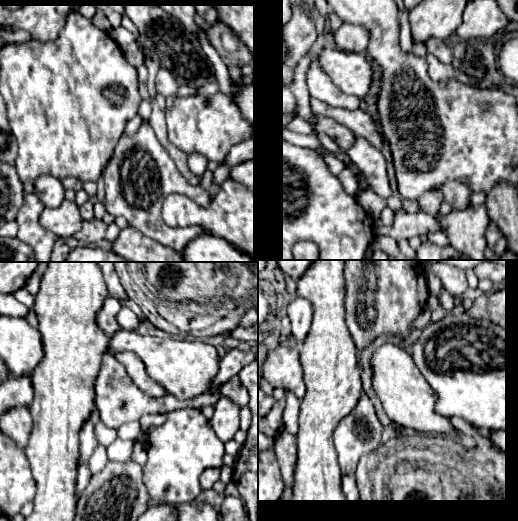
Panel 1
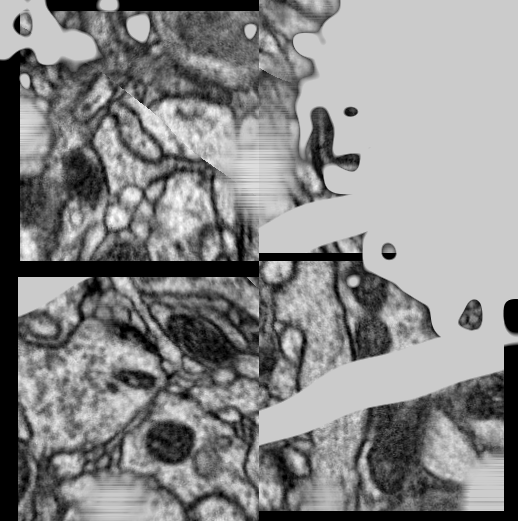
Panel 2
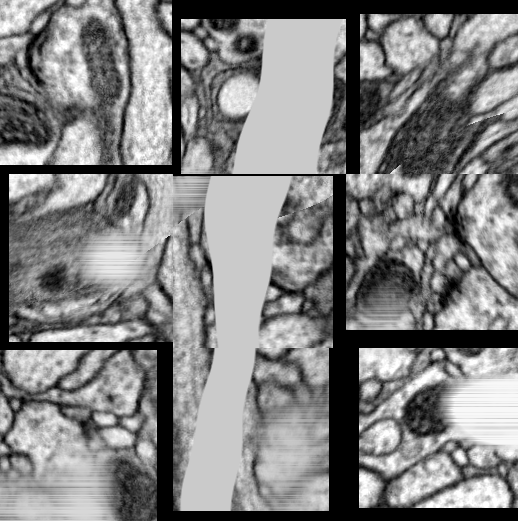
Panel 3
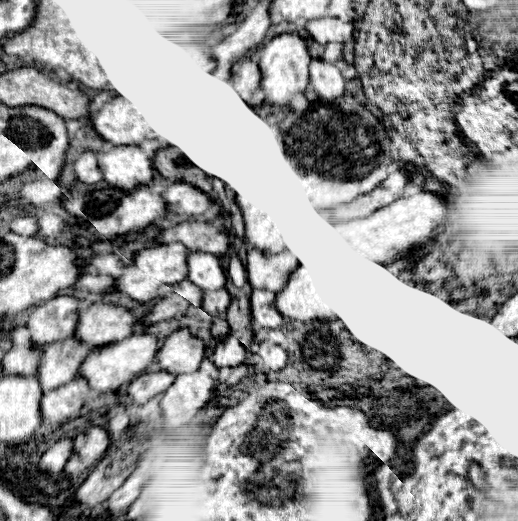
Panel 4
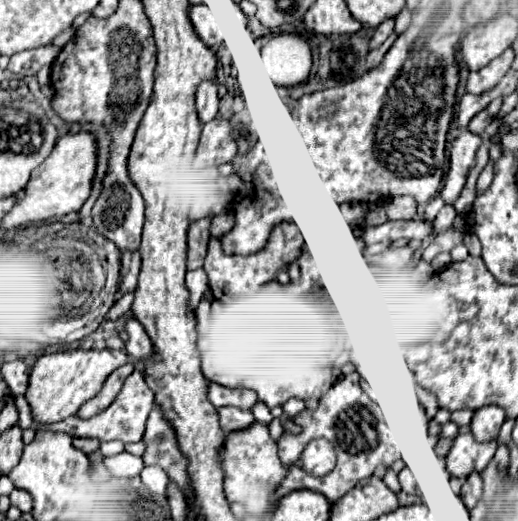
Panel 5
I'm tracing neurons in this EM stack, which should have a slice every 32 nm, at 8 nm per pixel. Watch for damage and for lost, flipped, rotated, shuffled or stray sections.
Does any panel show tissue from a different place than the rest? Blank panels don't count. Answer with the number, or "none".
4

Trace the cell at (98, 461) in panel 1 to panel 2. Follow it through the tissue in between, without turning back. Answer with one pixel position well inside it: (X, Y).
(93, 237)

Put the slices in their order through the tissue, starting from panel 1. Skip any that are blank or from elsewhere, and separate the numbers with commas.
1, 3, 5, 2

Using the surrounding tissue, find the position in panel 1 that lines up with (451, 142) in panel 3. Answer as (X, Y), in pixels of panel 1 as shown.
(397, 123)

